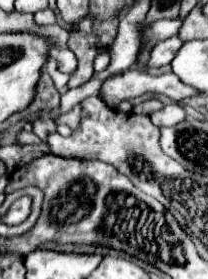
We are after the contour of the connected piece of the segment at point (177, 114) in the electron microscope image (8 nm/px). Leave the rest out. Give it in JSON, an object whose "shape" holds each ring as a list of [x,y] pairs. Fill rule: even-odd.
{"shape":[[[165,105],[161,111],[157,111],[157,113],[151,115],[151,121],[153,121],[157,127],[175,125],[175,123],[181,123],[183,119],[185,119],[185,111],[183,111],[183,107],[179,107],[179,105]]]}

